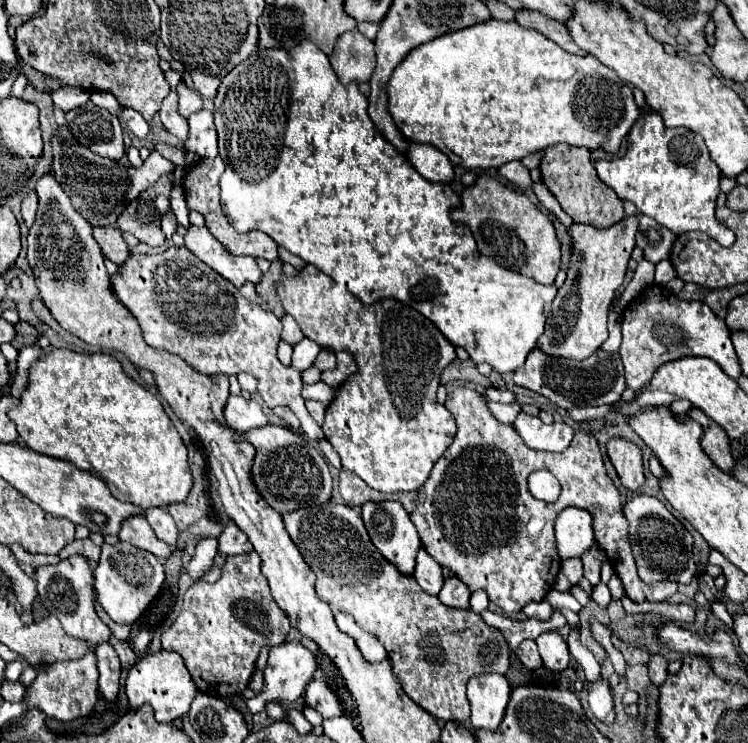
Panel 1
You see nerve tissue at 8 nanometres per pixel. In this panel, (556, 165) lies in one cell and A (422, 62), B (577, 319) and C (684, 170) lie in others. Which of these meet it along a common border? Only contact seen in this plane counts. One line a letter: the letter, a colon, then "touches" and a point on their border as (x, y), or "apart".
A: touches (568, 144)
B: touches (597, 228)
C: touches (604, 182)

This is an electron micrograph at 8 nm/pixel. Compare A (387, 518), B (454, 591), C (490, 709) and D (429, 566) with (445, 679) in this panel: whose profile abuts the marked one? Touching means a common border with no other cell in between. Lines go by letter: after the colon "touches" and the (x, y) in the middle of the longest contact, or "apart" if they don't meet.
A: touches (378, 550)
B: touches (449, 606)
C: touches (466, 687)
D: touches (422, 588)

